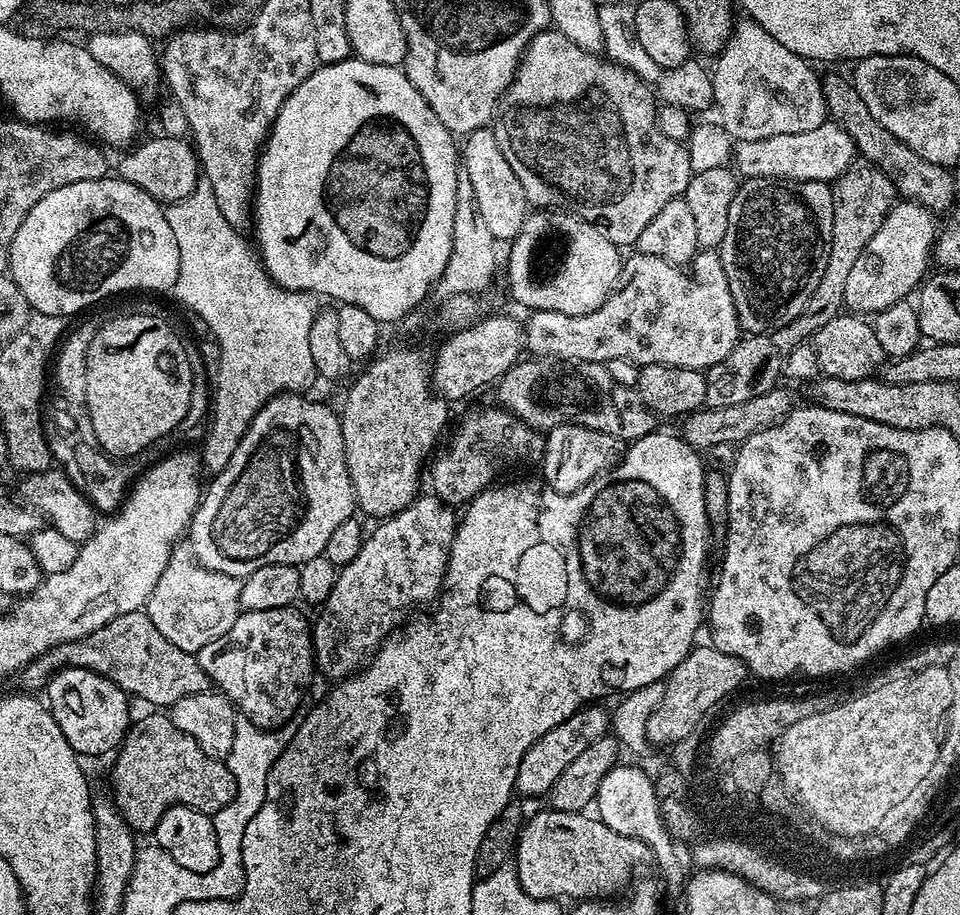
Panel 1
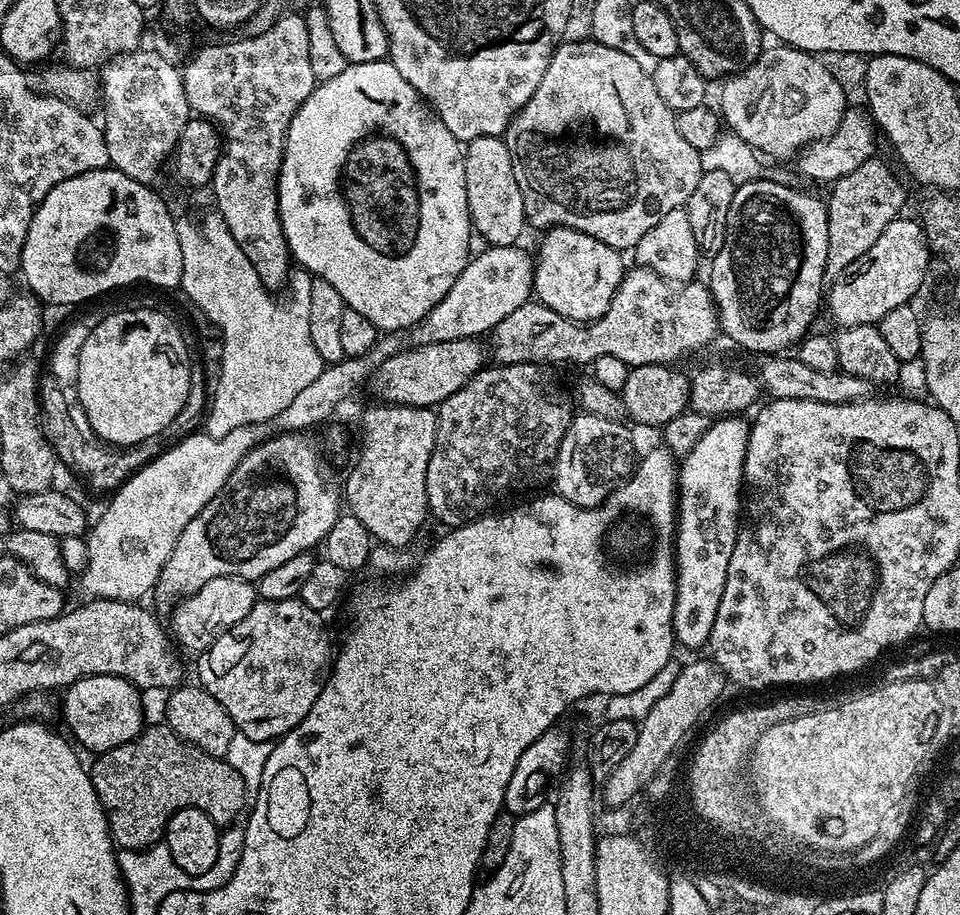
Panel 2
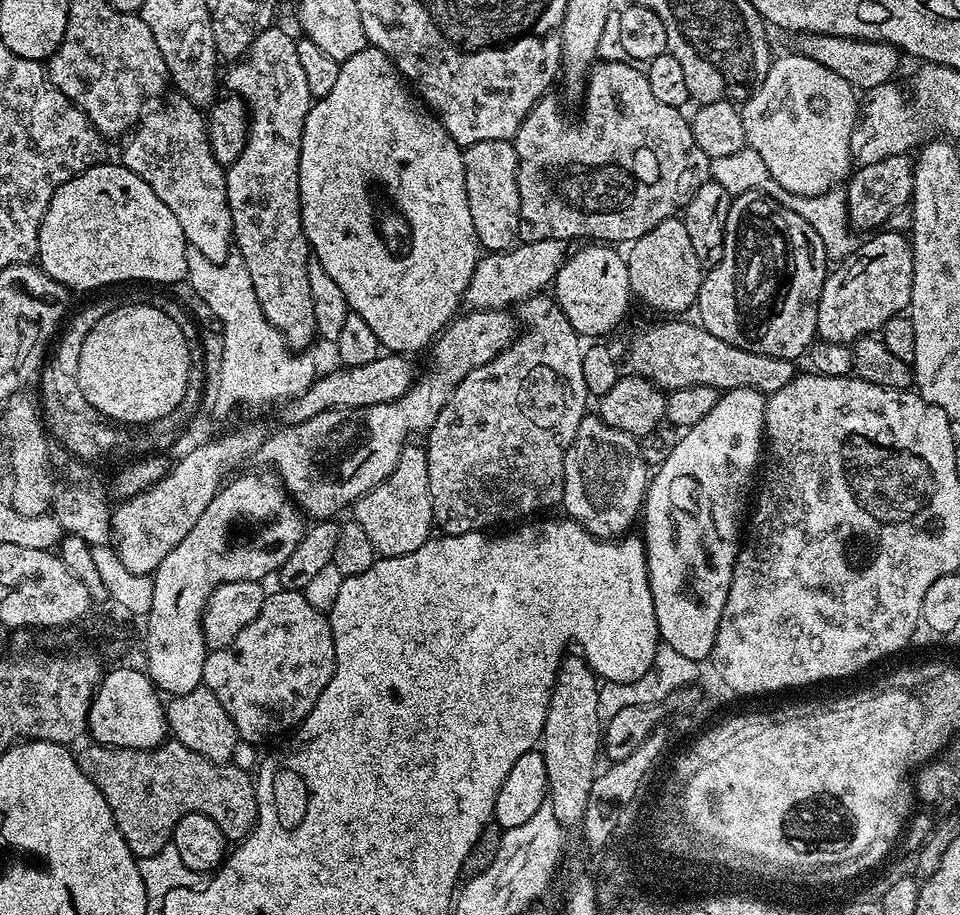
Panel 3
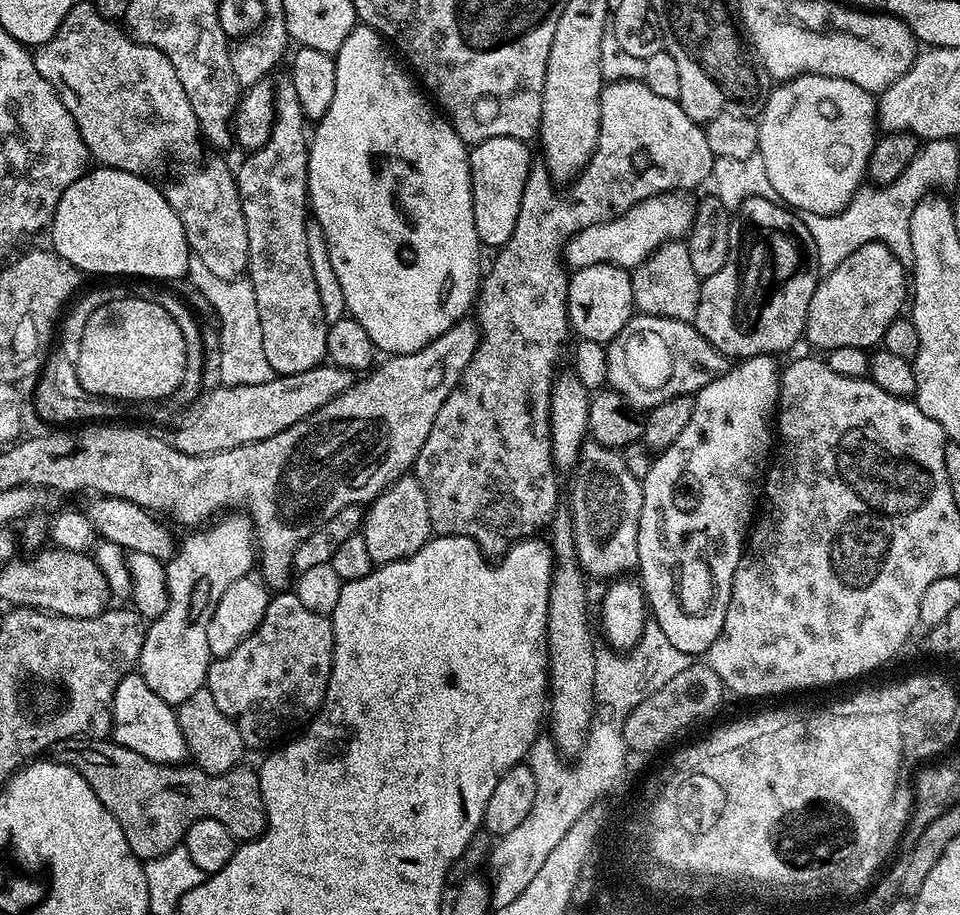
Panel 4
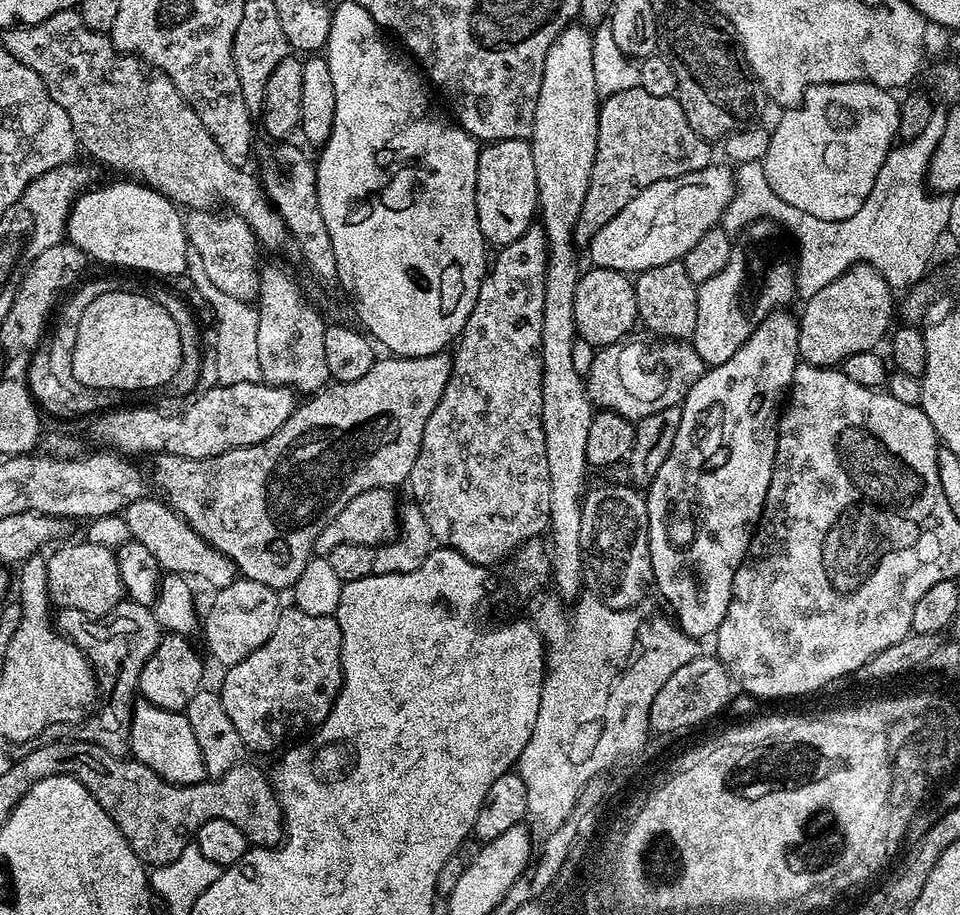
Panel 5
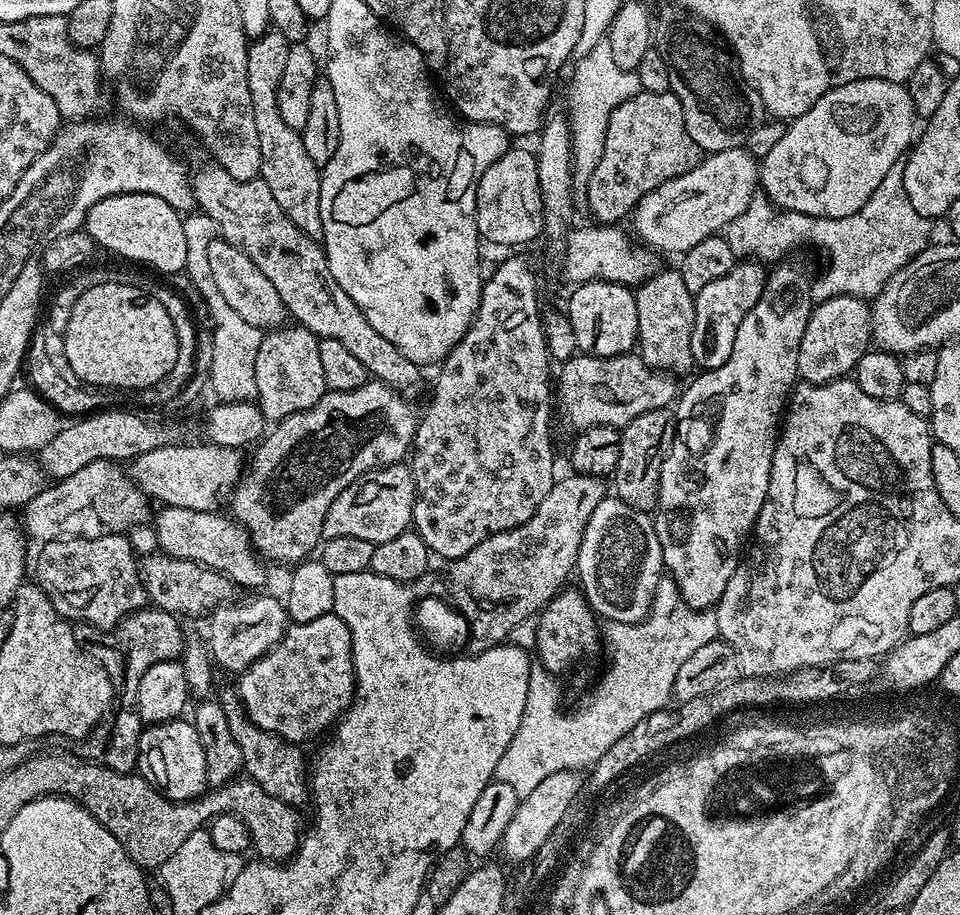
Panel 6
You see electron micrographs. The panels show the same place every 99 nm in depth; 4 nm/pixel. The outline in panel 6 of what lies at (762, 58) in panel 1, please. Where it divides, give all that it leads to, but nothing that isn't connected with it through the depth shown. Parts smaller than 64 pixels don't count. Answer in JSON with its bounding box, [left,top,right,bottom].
[759,78,918,220]

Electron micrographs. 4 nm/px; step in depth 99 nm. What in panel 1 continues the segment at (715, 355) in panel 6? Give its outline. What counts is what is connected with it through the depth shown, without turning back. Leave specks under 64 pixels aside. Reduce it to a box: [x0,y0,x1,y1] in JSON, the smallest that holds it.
[718,179,833,333]

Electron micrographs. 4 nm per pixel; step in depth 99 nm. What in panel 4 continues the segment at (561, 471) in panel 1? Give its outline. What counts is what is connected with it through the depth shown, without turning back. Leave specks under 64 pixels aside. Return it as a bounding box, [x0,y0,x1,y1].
[570,438,644,582]

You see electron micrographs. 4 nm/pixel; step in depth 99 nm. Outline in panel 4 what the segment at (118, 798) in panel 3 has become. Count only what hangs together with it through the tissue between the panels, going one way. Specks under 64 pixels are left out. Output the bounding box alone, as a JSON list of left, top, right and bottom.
[50,736,268,861]

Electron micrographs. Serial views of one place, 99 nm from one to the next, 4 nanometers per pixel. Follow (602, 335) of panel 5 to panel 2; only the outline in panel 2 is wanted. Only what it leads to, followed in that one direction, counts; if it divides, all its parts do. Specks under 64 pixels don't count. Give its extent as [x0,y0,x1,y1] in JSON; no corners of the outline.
[532,228,626,324]

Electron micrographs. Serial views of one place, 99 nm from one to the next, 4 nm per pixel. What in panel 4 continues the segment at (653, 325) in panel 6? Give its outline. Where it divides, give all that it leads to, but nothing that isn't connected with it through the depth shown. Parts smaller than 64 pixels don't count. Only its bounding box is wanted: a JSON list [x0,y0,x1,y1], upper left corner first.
[631,240,702,321]

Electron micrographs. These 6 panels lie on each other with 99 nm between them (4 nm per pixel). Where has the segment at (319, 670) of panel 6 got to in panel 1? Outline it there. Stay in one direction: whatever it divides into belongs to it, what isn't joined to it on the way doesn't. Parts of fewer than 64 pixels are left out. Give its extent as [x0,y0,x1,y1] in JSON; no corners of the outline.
[195,607,317,729]

